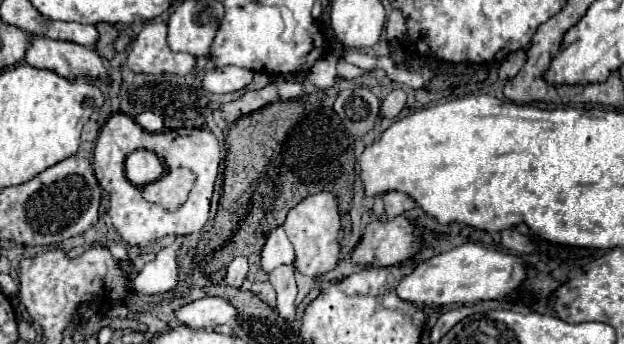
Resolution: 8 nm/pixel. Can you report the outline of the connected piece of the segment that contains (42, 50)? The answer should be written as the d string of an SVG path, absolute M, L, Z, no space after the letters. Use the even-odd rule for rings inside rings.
M30 34L24 60L36 68L56 70L66 78L76 74L106 78L106 68L96 50L68 40L52 40L44 34Z

